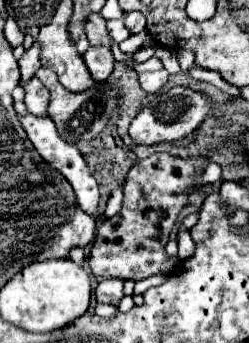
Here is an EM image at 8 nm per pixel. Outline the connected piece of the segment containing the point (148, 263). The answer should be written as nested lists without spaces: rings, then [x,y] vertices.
[[[155,153],[139,161],[129,171],[123,185],[125,197],[121,211],[103,221],[103,225],[97,229],[89,257],[91,273],[99,279],[117,277],[133,281],[141,281],[157,273],[171,273],[171,269],[177,265],[177,259],[169,259],[165,255],[165,245],[169,241],[171,227],[193,189],[195,171],[191,163],[167,153]]]

